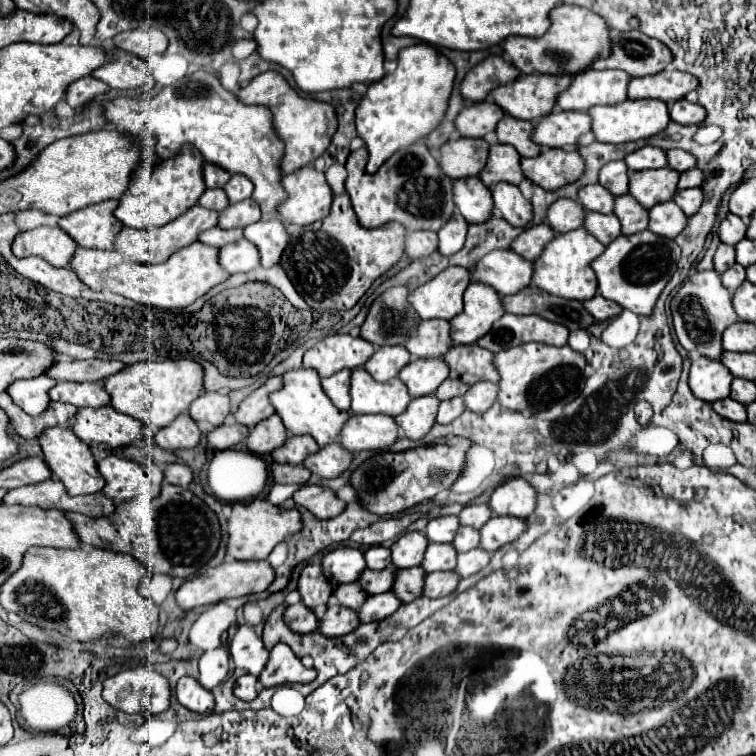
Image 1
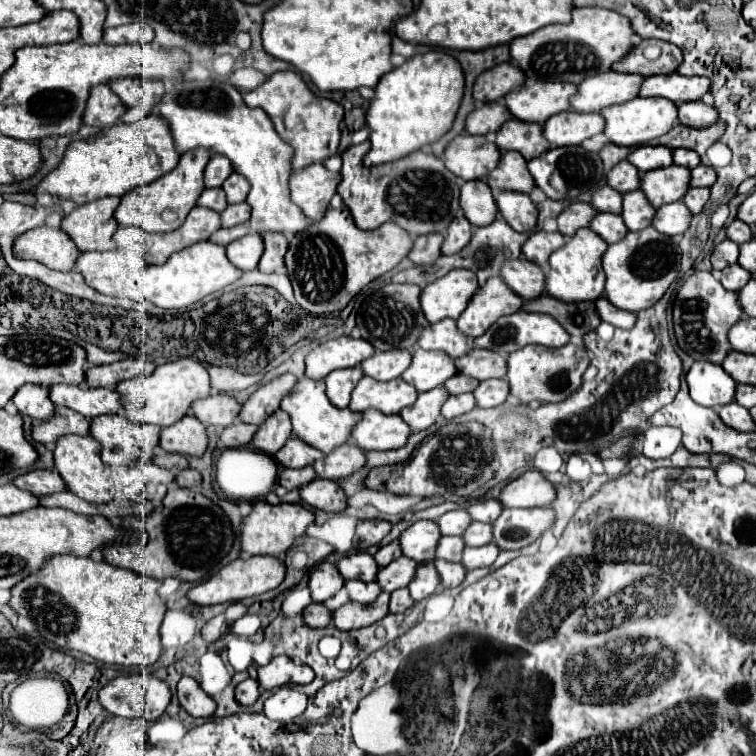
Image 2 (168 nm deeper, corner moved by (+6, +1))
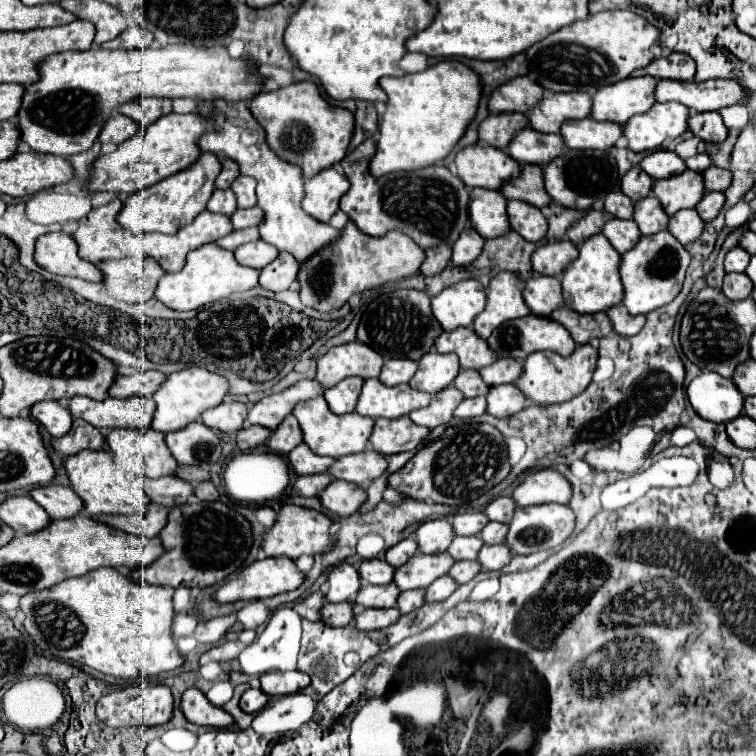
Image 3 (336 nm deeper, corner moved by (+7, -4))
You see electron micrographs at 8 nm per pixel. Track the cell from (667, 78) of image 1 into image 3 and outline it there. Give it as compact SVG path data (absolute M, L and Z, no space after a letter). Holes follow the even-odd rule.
M659 80L657 102L681 102L697 112L721 110L735 104L747 104L749 92L737 80L707 80L701 84L679 82L679 80Z

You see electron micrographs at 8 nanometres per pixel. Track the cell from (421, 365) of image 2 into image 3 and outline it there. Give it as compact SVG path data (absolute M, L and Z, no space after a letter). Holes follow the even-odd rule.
M431 352L419 360L419 370L413 376L413 380L409 382L409 386L419 392L435 394L435 392L447 388L457 378L459 370L461 368L459 368L457 356Z

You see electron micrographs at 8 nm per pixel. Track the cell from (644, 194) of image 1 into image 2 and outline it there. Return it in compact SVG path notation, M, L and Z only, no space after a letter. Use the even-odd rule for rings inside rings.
M670 165L664 169L648 171L640 179L640 189L644 191L652 207L660 207L682 199L682 195L688 189L688 181L690 181L690 169Z

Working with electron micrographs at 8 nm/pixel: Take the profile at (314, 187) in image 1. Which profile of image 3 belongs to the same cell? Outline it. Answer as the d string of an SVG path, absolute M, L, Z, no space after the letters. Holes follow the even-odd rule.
M327 168L307 180L301 206L319 222L329 222L329 218L339 210L339 200L347 190L349 180L337 174L333 168Z

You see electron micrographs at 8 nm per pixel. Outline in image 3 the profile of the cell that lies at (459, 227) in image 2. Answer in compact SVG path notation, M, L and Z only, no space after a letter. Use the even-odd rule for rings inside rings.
M471 226L465 228L465 232L461 232L459 240L453 246L451 262L457 266L469 266L481 254L483 244L485 244L485 238L479 236L475 228L471 228Z

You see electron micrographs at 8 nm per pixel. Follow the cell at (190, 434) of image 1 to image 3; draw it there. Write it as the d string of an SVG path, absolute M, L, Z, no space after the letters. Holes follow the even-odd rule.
M191 422L183 430L165 434L167 446L179 464L215 464L221 458L221 440L203 422Z

